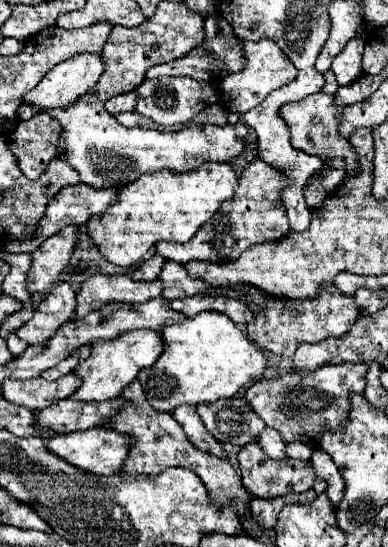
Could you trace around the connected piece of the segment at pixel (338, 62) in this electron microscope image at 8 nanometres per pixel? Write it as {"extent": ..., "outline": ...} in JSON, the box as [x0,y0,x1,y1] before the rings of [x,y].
{"extent":[335,35,365,85],"outline":[[[357,35],[355,41],[351,41],[349,47],[335,57],[335,77],[339,85],[349,85],[363,75],[363,69],[361,69],[363,47],[365,47],[365,41],[361,35]]]}

